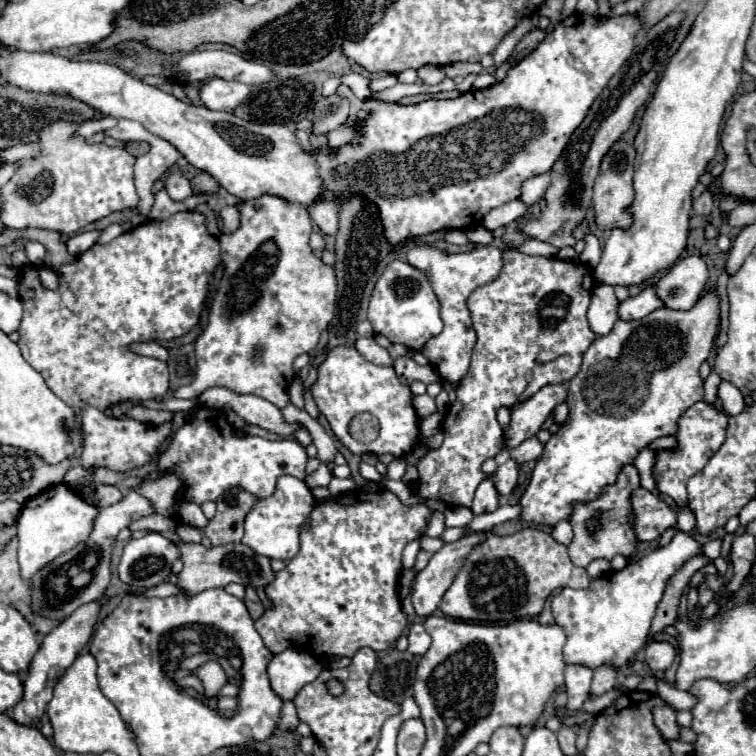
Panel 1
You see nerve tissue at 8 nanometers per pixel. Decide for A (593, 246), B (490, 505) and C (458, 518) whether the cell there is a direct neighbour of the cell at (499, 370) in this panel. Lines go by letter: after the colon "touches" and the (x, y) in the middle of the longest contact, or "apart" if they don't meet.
A: touches (585, 265)
B: touches (476, 489)
C: touches (460, 505)

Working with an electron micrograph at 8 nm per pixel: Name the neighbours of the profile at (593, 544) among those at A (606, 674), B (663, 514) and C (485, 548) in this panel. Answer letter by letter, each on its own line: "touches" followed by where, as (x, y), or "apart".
A: apart
B: touches (632, 513)
C: touches (572, 561)

